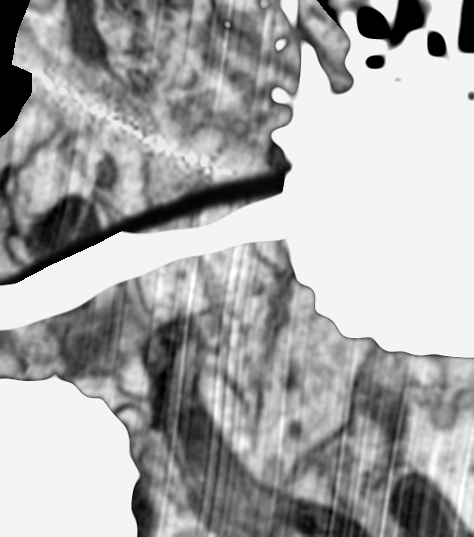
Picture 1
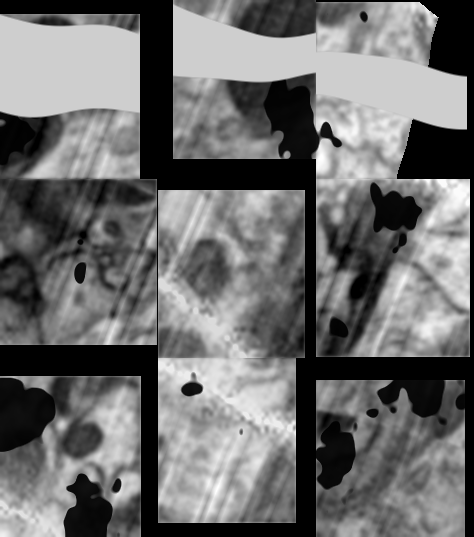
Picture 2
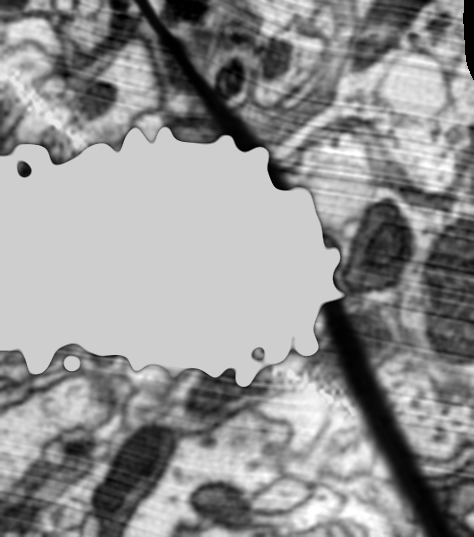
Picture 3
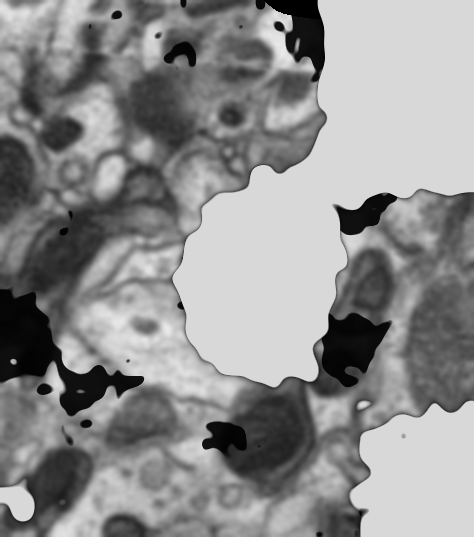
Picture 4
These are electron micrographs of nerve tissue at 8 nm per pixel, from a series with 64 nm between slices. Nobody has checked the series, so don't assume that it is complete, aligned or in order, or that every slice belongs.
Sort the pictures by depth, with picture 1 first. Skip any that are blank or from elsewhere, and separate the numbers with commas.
1, 2, 4, 3

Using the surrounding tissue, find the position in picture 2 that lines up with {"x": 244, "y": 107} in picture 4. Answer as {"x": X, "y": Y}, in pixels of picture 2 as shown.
{"x": 127, "y": 223}

